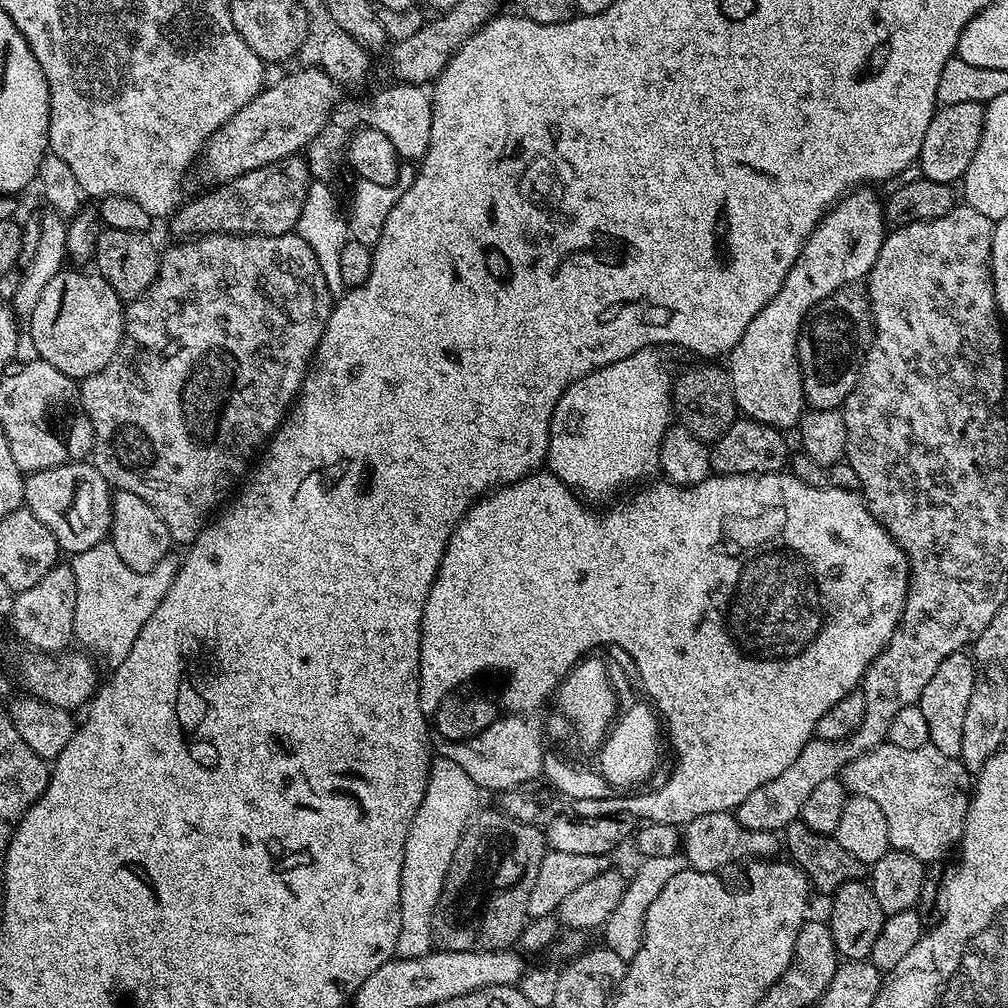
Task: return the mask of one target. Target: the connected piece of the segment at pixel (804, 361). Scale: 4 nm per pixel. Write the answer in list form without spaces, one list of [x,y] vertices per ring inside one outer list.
[[[859,283],[839,288],[808,311],[798,338],[798,358],[808,408],[830,410],[843,405],[858,382],[868,348],[872,345],[873,331],[868,293]]]

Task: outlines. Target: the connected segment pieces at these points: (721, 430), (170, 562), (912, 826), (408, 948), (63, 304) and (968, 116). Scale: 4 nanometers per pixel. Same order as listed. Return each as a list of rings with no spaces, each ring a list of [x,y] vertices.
[[[700,362],[697,368],[688,368],[681,376],[677,375],[672,381],[672,410],[679,427],[690,430],[694,438],[705,442],[715,442],[730,430],[730,426],[738,419],[738,409],[734,402],[734,390],[728,377],[727,371],[720,368],[716,362]]]
[[[110,542],[75,553],[70,560],[72,573],[76,575],[75,643],[93,657],[105,656],[109,665],[122,663],[126,654],[130,654],[130,646],[134,646],[134,638],[138,638],[138,630],[158,610],[158,602],[166,598],[166,590],[170,590],[178,574],[181,561],[174,556],[164,556],[154,570],[135,572],[118,558],[118,550]]]
[[[885,742],[845,766],[842,779],[849,793],[872,799],[881,808],[882,814],[886,814],[886,826],[890,826],[890,842],[895,851],[914,854],[914,858],[925,862],[940,862],[964,837],[970,789],[974,780],[955,756],[942,754],[942,750],[931,746],[918,750],[902,750],[902,746]]]
[[[441,755],[433,759],[428,767],[426,794],[422,794],[422,802],[414,814],[414,822],[410,822],[410,834],[406,834],[400,887],[402,926],[398,926],[396,947],[399,959],[422,958],[433,951],[432,923],[438,898],[442,894],[454,850],[458,850],[458,842],[477,815],[476,799],[479,796],[482,796],[481,789],[476,787],[474,778],[470,778],[470,774],[466,774],[466,770],[458,766],[458,762],[450,762],[450,758]]]
[[[69,270],[59,272],[47,283],[38,306],[35,306],[27,321],[32,344],[36,347],[35,355],[50,366],[54,366],[54,370],[62,370],[62,374],[77,382],[85,380],[90,374],[98,374],[98,370],[102,370],[102,366],[106,366],[110,358],[114,358],[120,340],[124,336],[125,305],[120,295],[98,274],[89,272],[69,272]]]
[[[958,102],[954,106],[937,107],[926,138],[922,138],[922,150],[918,161],[919,175],[925,180],[955,185],[963,181],[966,170],[978,150],[982,138],[985,105],[978,102]]]

